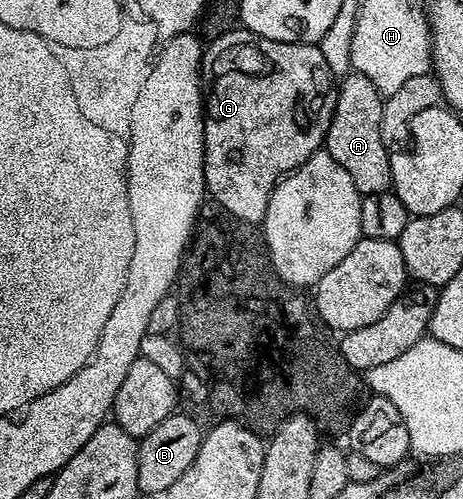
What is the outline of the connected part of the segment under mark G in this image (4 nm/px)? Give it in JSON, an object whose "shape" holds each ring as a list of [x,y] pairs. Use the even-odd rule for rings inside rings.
{"shape":[[[237,28],[228,34],[223,34],[220,38],[211,39],[207,43],[200,64],[200,80],[203,90],[202,109],[204,112],[204,184],[207,193],[221,206],[217,207],[225,215],[245,224],[259,223],[264,217],[265,205],[268,197],[272,195],[276,183],[285,174],[292,173],[303,162],[310,160],[310,156],[324,146],[324,138],[328,135],[332,113],[336,107],[337,87],[334,85],[332,72],[327,67],[326,59],[322,56],[319,45],[306,42],[275,42],[274,40],[266,40],[257,34],[251,34],[249,30]]]}

